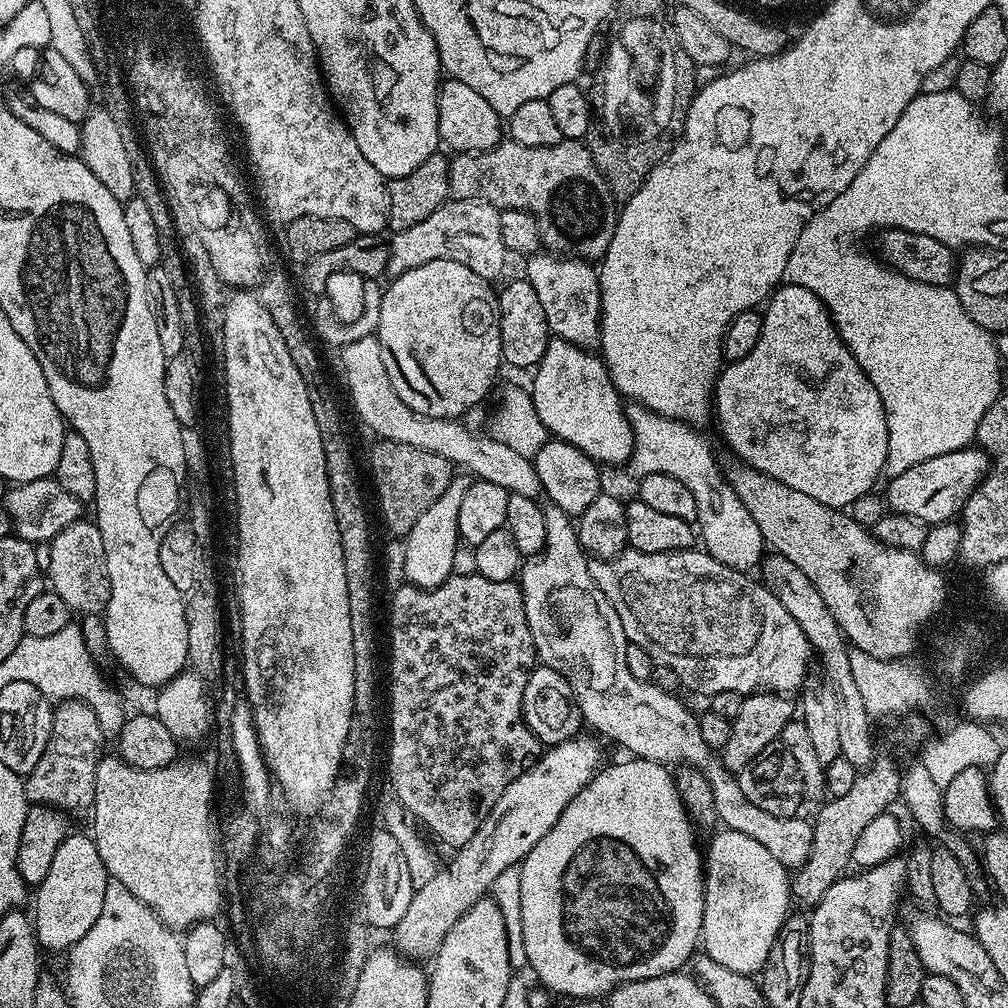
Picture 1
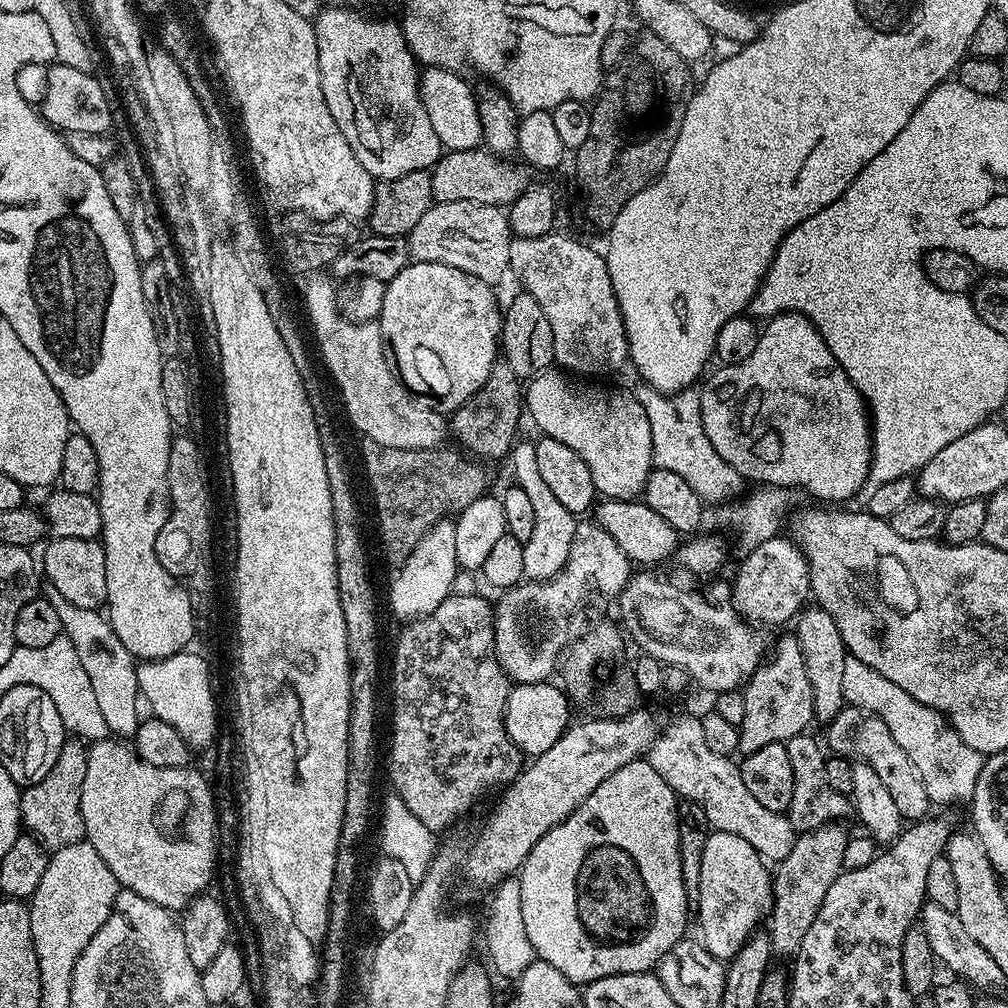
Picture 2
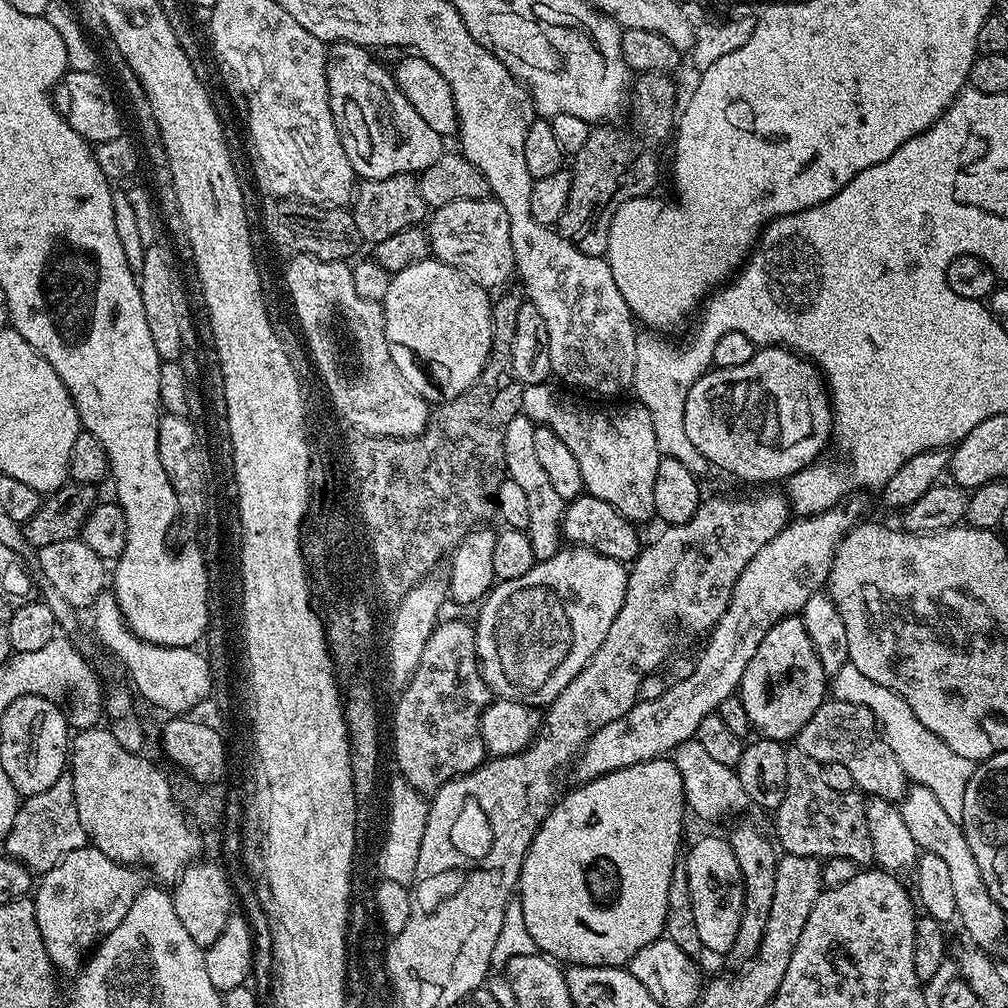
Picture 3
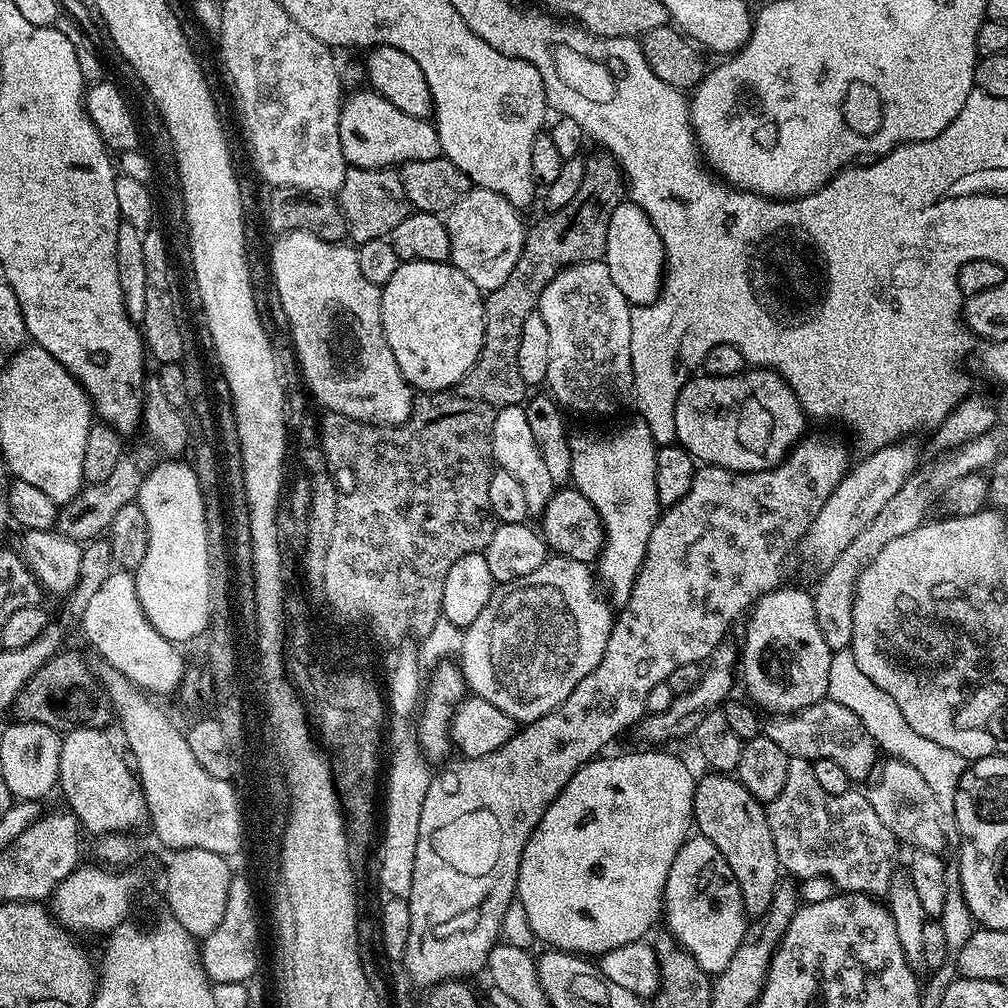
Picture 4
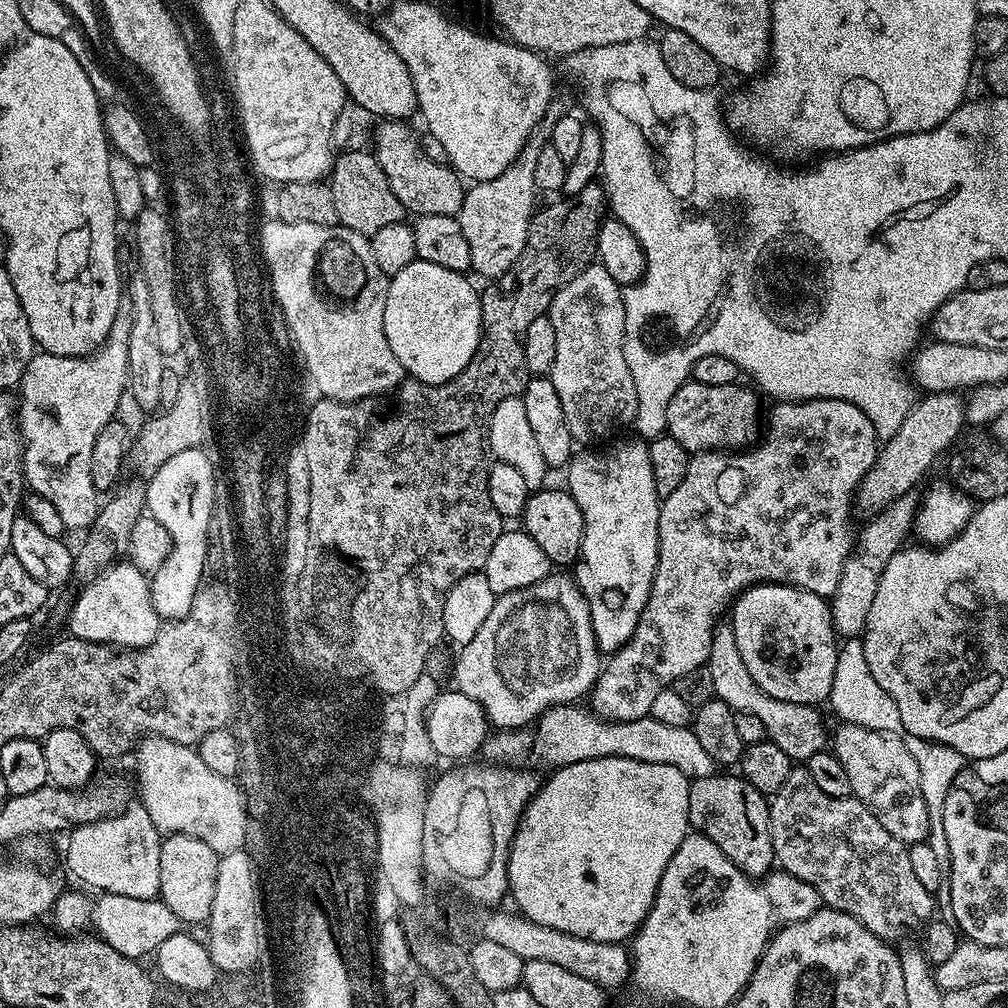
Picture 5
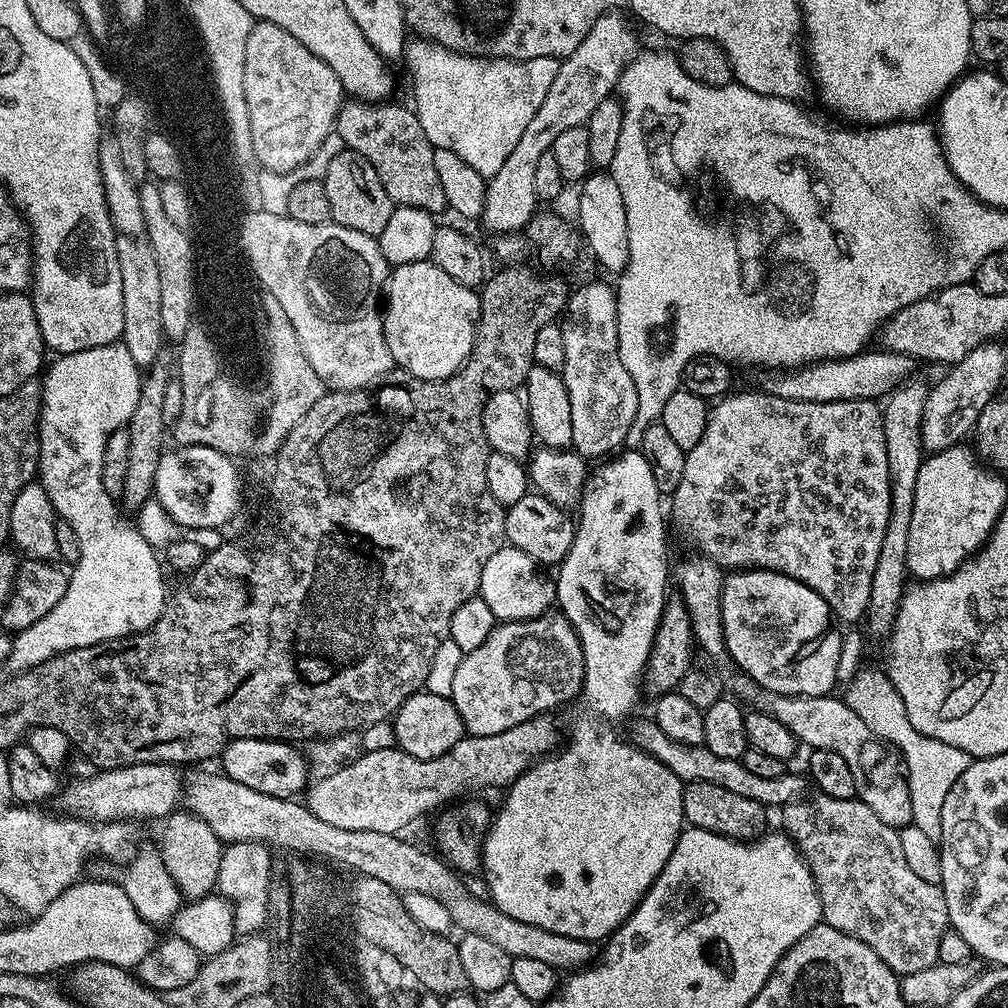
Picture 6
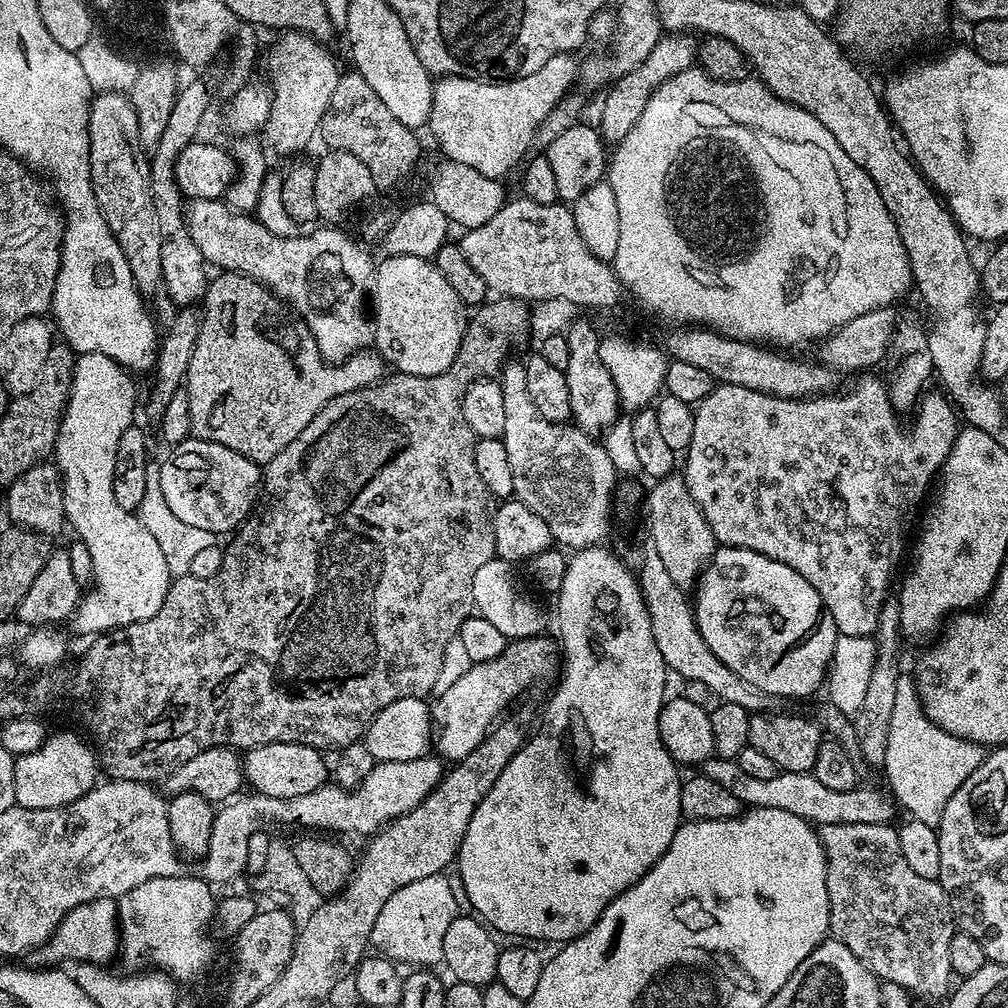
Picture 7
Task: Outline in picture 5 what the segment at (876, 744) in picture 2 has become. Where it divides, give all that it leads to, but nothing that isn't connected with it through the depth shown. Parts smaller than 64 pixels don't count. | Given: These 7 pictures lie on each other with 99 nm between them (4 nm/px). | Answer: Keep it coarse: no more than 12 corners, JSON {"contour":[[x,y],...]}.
{"contour":[[731,623],[717,624],[706,667],[715,699],[754,714],[793,762],[825,751],[821,709],[754,682]]}

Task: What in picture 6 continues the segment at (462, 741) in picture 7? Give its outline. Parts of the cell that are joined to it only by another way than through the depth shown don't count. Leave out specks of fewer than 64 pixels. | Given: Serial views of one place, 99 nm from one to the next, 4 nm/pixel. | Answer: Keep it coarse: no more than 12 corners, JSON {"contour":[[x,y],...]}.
{"contour":[[564,613],[497,623],[463,653],[451,702],[469,736],[581,695]]}

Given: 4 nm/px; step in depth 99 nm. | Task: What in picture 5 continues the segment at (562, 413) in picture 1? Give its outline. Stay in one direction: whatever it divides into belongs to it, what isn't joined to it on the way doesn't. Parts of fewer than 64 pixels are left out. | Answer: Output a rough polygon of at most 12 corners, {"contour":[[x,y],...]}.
{"contour":[[647,443],[577,451],[567,491],[584,509],[574,579],[596,646],[619,650],[656,559]]}

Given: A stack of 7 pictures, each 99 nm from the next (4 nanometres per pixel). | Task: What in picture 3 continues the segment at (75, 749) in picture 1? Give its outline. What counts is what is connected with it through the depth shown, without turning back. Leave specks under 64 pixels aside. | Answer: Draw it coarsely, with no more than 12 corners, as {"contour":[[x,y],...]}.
{"contour":[[71,775],[19,801],[2,841],[33,874],[88,844]]}

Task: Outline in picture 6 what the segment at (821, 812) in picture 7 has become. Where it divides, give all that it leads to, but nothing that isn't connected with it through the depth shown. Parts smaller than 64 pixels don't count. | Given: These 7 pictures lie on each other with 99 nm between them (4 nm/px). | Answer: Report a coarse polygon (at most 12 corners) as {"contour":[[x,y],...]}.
{"contour":[[655,719],[630,740],[682,782],[714,782],[783,809],[805,795],[803,775],[761,778],[703,744],[674,742]]}

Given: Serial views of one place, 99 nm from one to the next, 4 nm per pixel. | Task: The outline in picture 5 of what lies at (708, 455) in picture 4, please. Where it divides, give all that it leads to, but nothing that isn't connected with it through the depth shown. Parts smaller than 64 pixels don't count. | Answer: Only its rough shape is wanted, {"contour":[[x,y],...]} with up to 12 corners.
{"contour":[[681,383],[667,435],[689,454],[753,447],[761,397]]}

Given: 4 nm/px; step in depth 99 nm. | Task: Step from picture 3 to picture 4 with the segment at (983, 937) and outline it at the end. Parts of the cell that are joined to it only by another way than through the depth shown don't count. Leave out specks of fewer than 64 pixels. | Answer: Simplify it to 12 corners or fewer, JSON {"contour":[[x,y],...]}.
{"contour":[[885,759],[866,795],[901,845],[945,851],[922,774]]}

